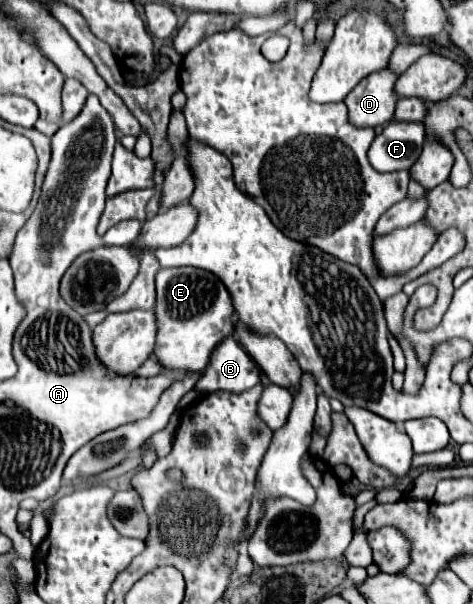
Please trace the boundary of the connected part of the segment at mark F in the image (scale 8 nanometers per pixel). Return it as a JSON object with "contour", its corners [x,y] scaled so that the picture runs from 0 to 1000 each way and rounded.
{"contour":[[[829,199],[808,222],[799,222],[778,248],[778,265],[799,285],[863,281],[888,258],[896,238],[896,209],[841,205]]]}

